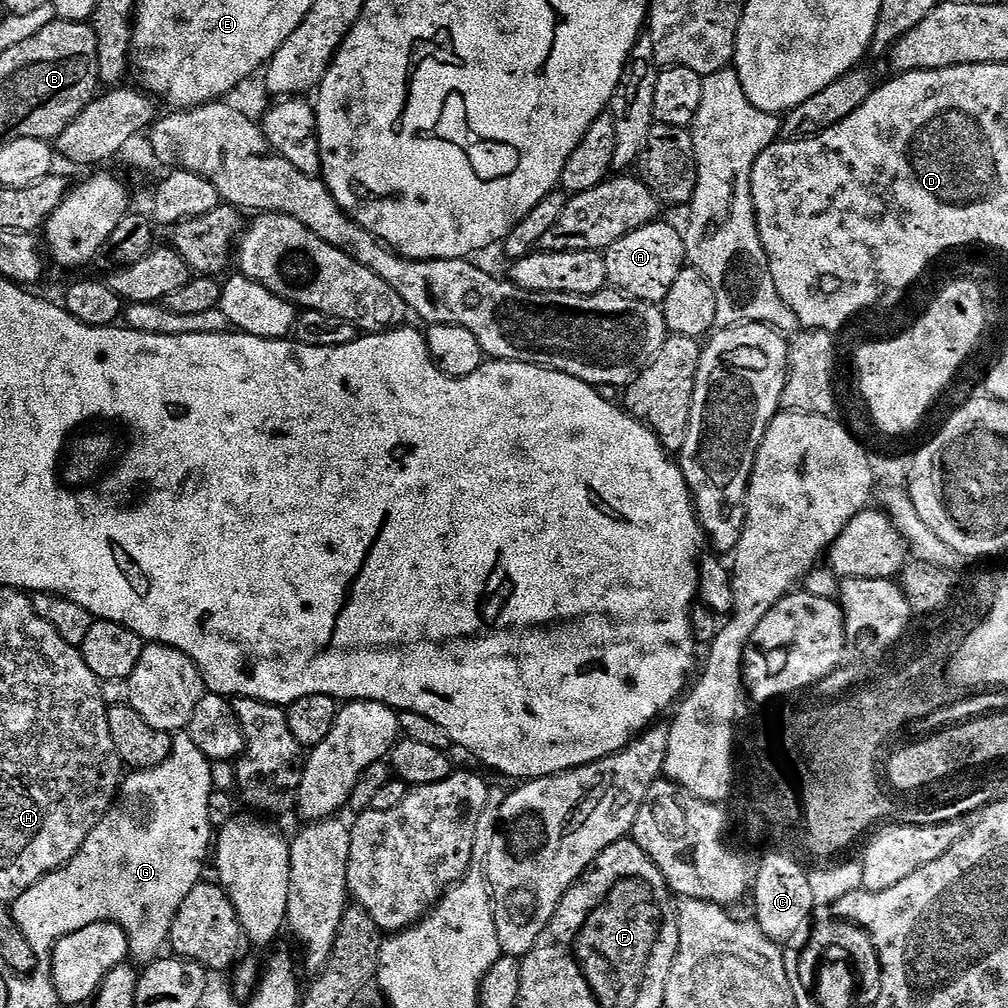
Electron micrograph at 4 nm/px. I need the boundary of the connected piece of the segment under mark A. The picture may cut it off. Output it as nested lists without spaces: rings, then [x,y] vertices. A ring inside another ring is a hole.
[[[660,223],[647,224],[618,238],[618,242],[611,244],[603,253],[608,284],[613,289],[625,292],[627,296],[633,296],[636,300],[644,300],[647,304],[657,306],[663,305],[674,280],[686,267],[681,229]]]

